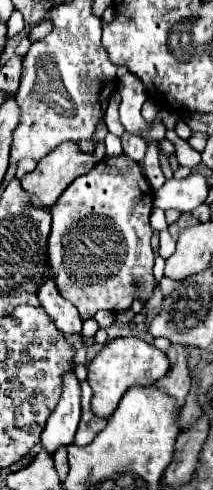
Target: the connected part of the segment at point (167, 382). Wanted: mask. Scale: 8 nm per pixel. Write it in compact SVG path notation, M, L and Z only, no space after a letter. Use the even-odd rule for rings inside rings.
M172 344L172 348L166 352L168 360L170 360L170 370L160 382L156 382L158 390L162 390L164 394L168 394L176 400L178 410L184 406L186 396L190 392L190 384L192 384L192 376L190 376L188 366L186 366L188 350L190 350L190 346Z

